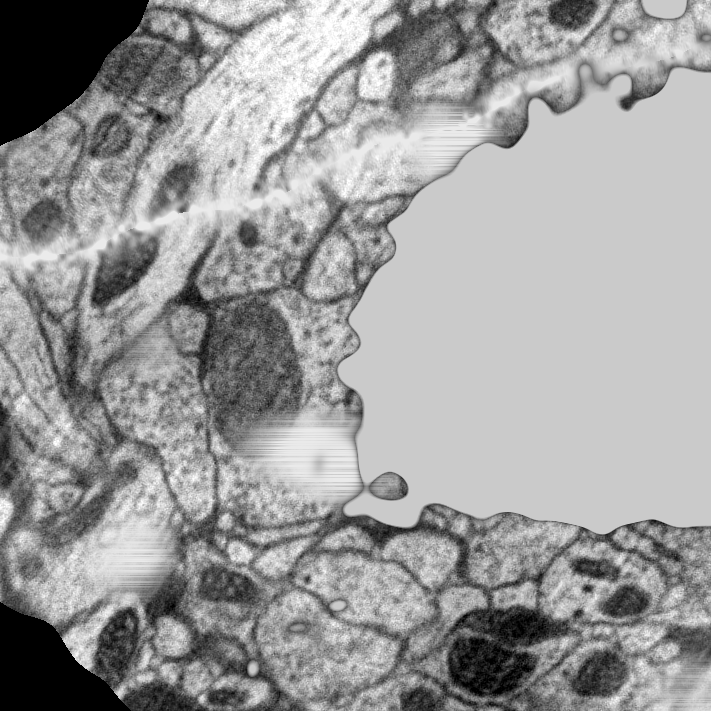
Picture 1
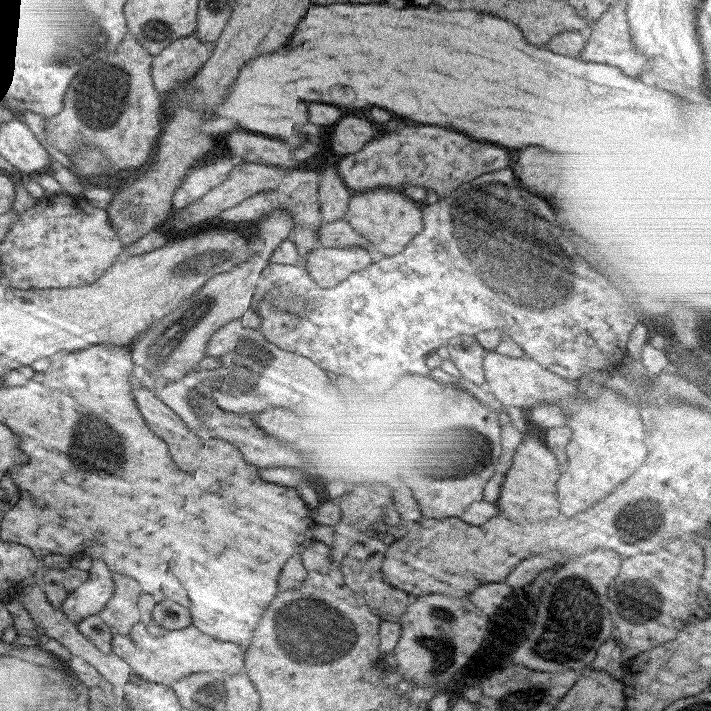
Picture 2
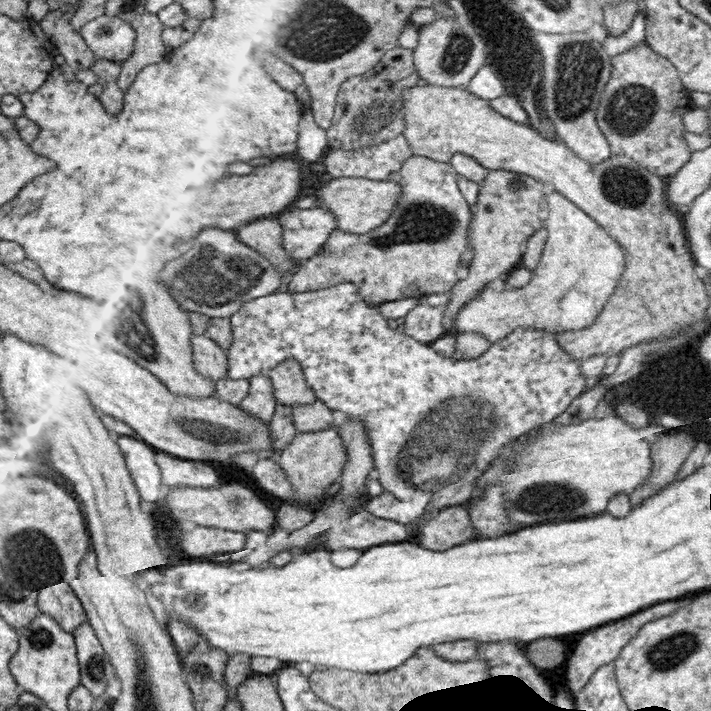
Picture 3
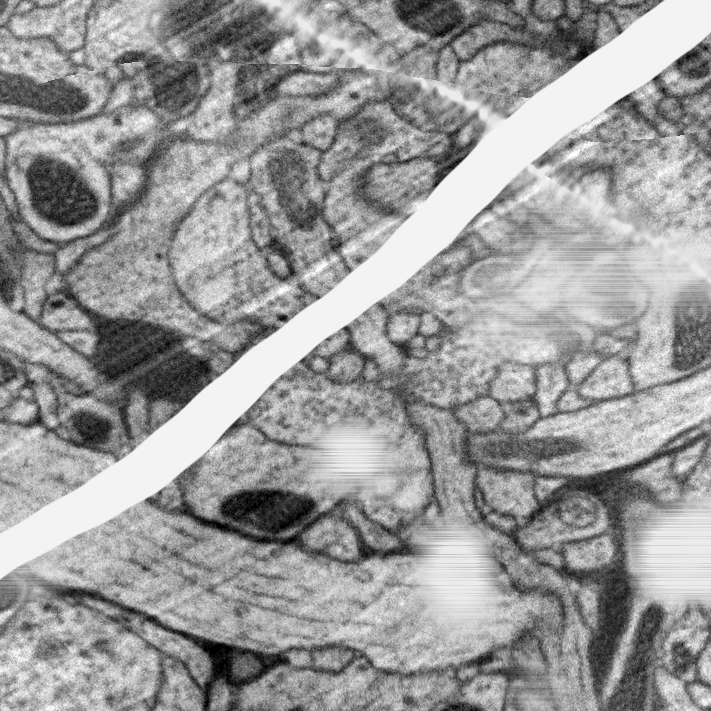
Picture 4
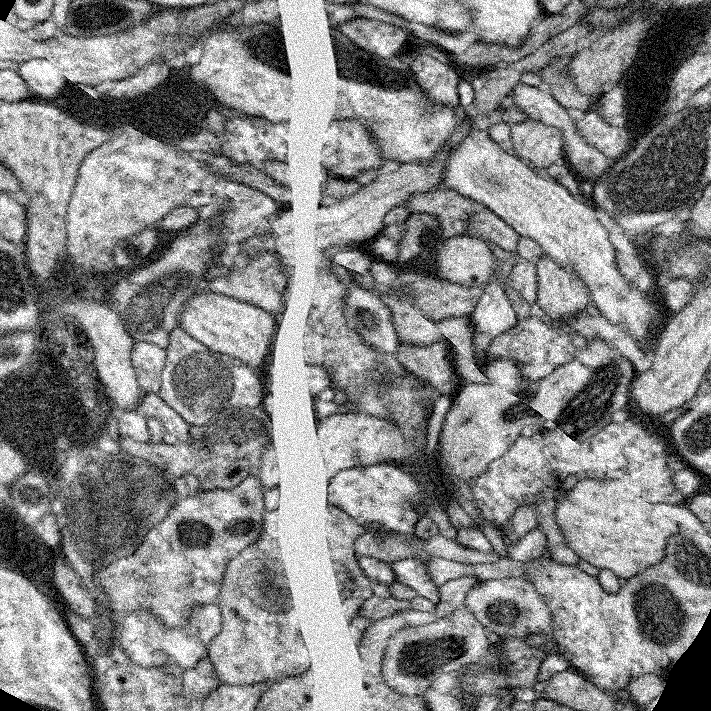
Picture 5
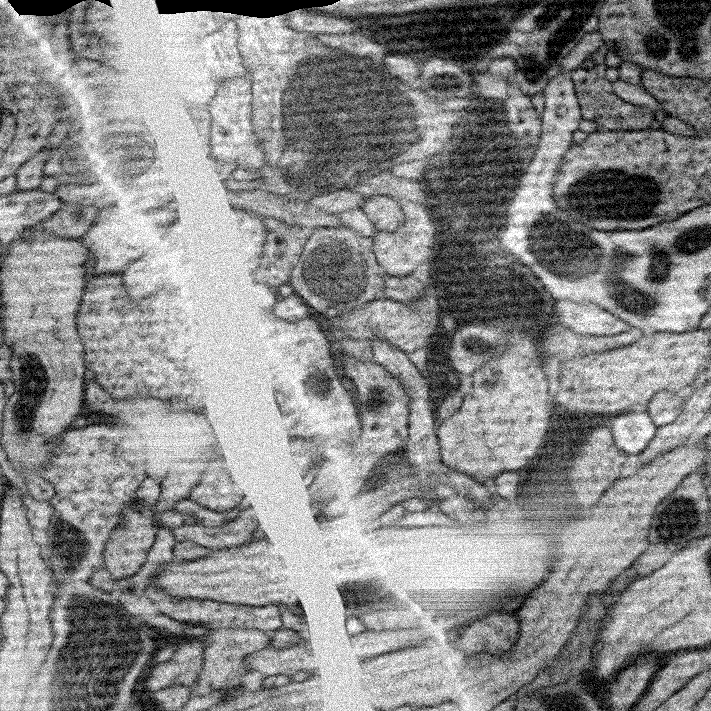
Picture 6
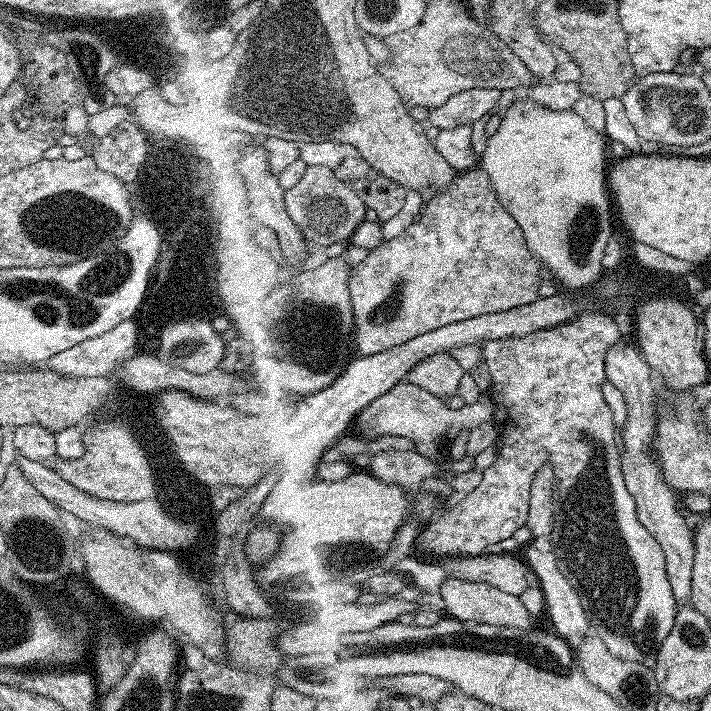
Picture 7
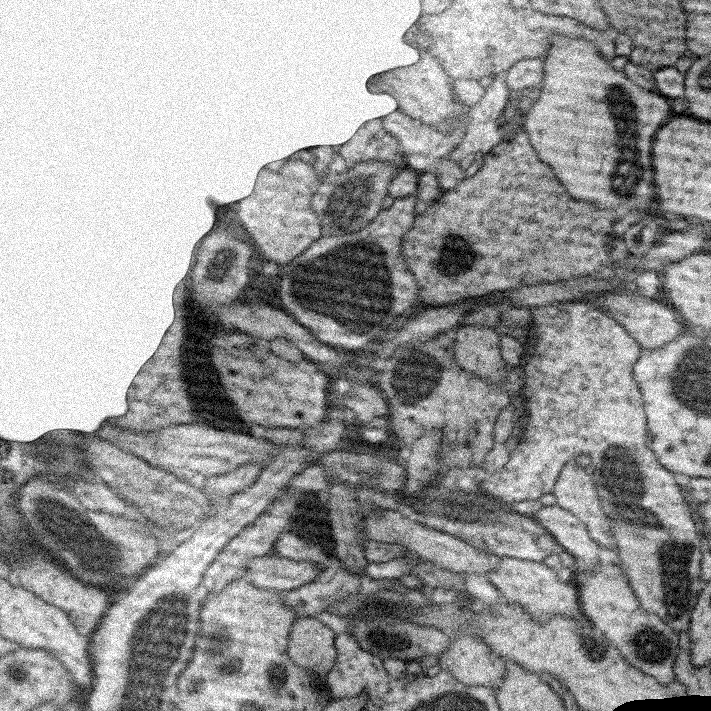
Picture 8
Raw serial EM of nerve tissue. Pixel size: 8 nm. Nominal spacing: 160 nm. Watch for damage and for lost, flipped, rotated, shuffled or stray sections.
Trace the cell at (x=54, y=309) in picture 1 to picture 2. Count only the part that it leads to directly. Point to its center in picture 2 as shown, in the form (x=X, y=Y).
(x=612, y=43)

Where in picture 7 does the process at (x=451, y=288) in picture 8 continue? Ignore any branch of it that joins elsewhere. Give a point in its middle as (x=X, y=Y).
(x=466, y=258)

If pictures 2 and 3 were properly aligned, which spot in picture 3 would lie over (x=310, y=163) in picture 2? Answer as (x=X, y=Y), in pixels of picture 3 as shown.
(x=245, y=487)

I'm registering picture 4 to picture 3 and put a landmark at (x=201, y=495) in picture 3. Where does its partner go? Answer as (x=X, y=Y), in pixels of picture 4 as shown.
(x=611, y=504)

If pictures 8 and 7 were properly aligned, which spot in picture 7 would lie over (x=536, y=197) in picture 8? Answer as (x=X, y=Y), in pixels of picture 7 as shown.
(x=489, y=231)

